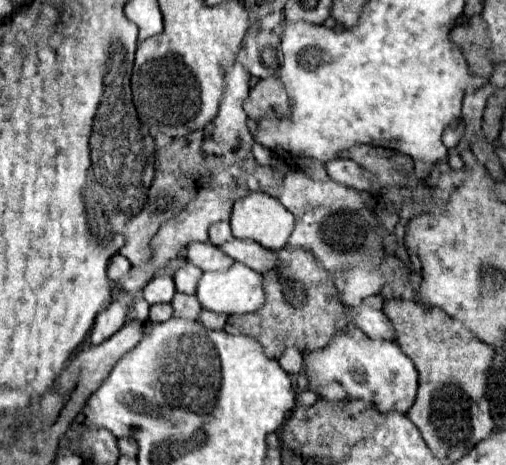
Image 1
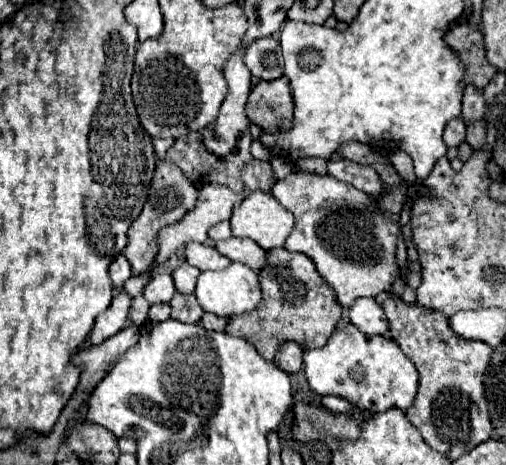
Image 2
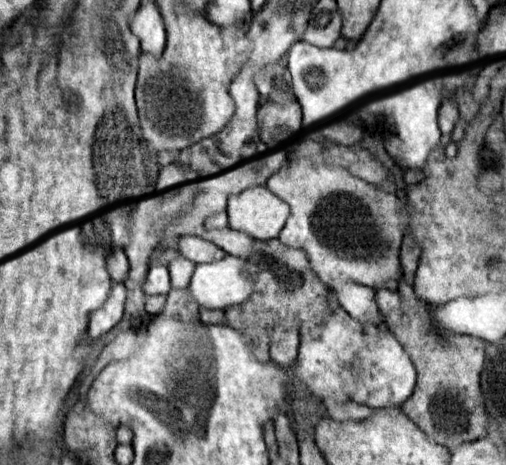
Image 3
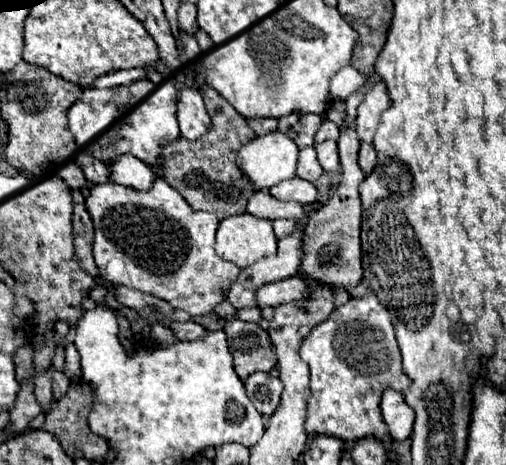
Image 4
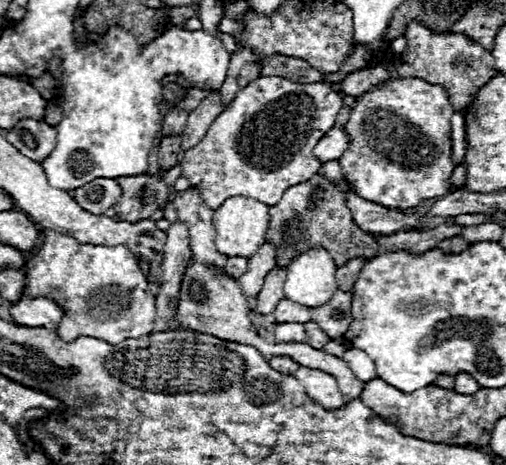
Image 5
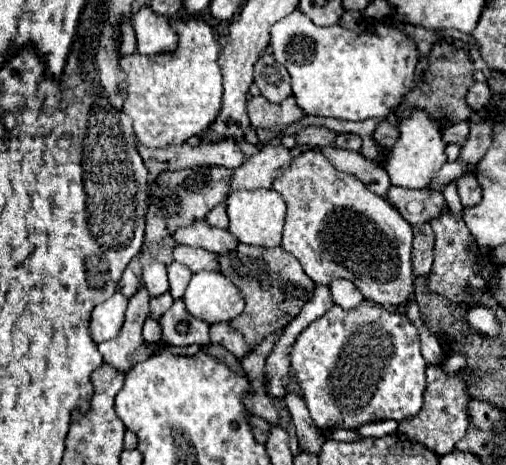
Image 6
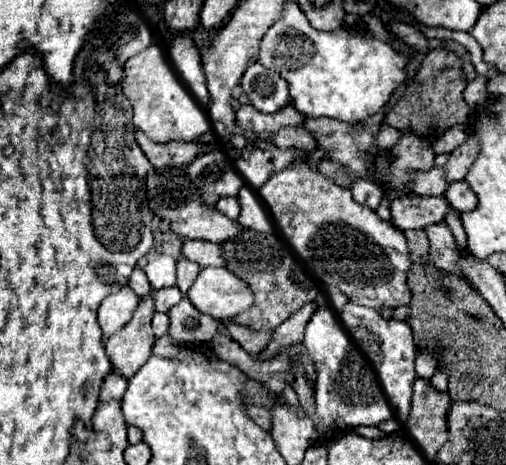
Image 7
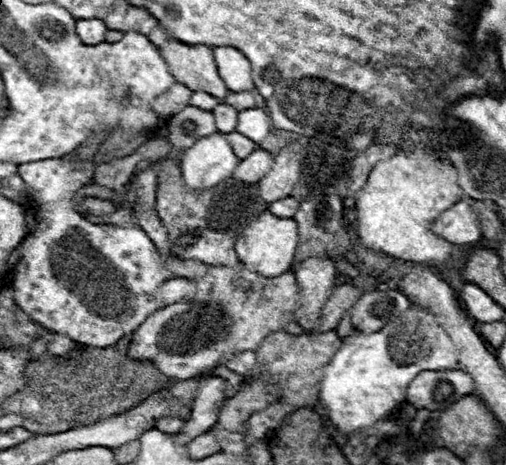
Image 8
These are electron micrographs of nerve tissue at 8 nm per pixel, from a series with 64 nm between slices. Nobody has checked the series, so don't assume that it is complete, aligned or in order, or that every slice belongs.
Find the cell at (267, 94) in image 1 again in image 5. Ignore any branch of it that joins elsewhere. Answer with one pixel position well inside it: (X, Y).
(140, 199)

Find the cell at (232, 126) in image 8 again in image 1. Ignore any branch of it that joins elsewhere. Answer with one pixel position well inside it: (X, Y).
(162, 313)

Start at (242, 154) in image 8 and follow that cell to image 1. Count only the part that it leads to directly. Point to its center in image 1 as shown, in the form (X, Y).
(187, 280)

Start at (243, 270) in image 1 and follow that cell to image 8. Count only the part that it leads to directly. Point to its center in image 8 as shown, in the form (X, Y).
(205, 163)

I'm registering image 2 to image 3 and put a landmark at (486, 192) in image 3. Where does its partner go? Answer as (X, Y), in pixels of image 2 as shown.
(491, 205)

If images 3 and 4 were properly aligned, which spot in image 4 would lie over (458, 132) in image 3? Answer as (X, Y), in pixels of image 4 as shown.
(58, 352)

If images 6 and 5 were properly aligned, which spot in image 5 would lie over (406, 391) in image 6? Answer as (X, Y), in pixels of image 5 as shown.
(429, 100)

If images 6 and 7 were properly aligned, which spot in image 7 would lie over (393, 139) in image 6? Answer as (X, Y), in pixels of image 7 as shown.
(386, 144)

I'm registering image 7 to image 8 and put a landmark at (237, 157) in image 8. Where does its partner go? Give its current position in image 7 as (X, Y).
(199, 271)

